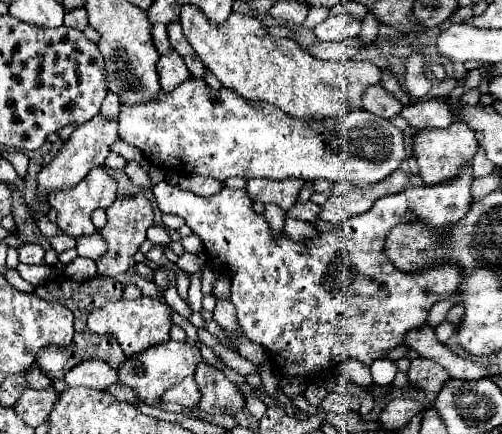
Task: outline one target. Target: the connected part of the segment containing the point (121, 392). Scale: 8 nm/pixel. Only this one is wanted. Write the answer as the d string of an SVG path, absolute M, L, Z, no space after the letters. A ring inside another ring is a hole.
M112 384L112 386L108 386L106 390L108 390L116 400L124 400L124 402L140 402L140 400L138 400L138 396L136 396L130 388L126 388L126 386Z

